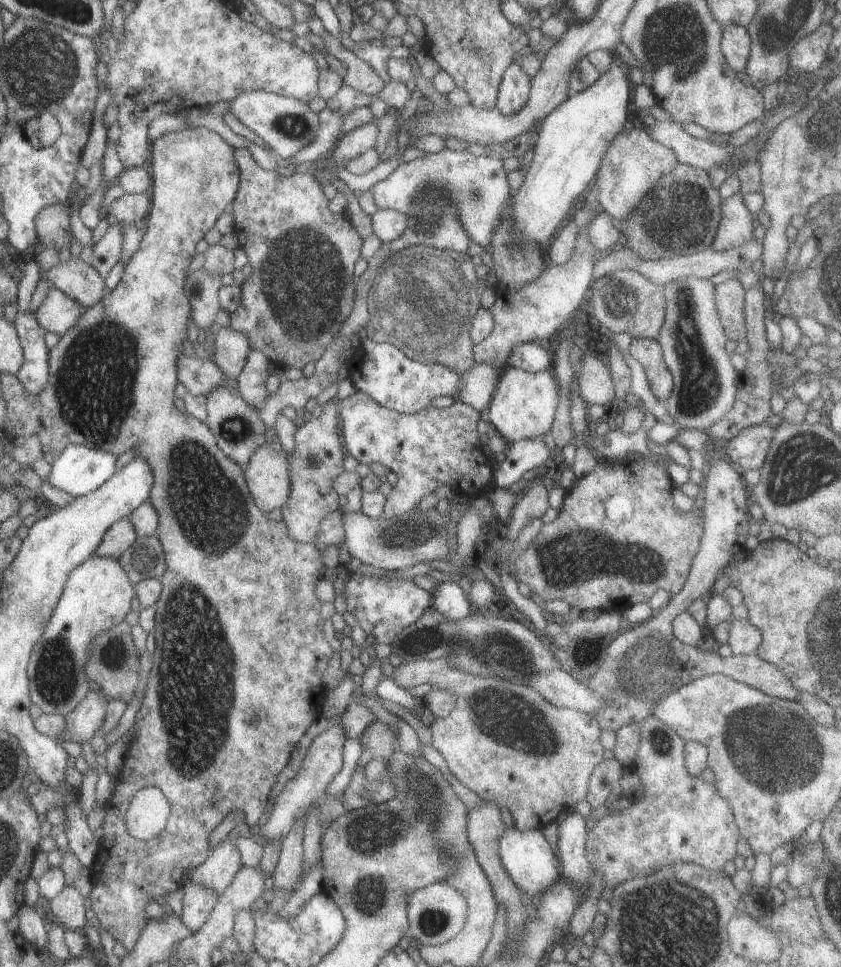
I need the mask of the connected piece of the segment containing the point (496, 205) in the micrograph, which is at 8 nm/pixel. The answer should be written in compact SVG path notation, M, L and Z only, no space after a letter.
M444 147L439 152L423 153L421 158L415 158L411 162L399 163L384 180L377 181L368 190L376 209L391 209L404 213L409 208L409 202L416 198L421 190L427 188L441 188L455 208L461 228L469 236L470 242L488 247L491 234L503 216L501 210L507 200L510 200L502 158L473 156L465 150L456 151Z

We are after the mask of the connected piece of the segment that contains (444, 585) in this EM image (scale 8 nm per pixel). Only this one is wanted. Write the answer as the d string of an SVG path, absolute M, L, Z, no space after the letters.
M443 580L431 593L430 608L439 612L445 620L465 618L473 609L465 599L465 594L453 580Z

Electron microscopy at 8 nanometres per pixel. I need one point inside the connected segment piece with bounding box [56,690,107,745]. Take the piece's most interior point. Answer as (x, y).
(85, 719)

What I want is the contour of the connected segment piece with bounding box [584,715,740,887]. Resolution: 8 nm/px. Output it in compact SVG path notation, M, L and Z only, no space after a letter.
M652 715L645 717L638 725L639 746L632 764L643 792L635 802L631 800L629 806L617 814L608 809L606 815L599 817L586 833L584 849L591 872L599 874L605 886L614 887L633 876L677 863L693 863L707 870L721 871L725 862L733 860L740 840L727 800L715 792L713 783L705 782L700 776L691 776L685 770L685 741L673 729Z

